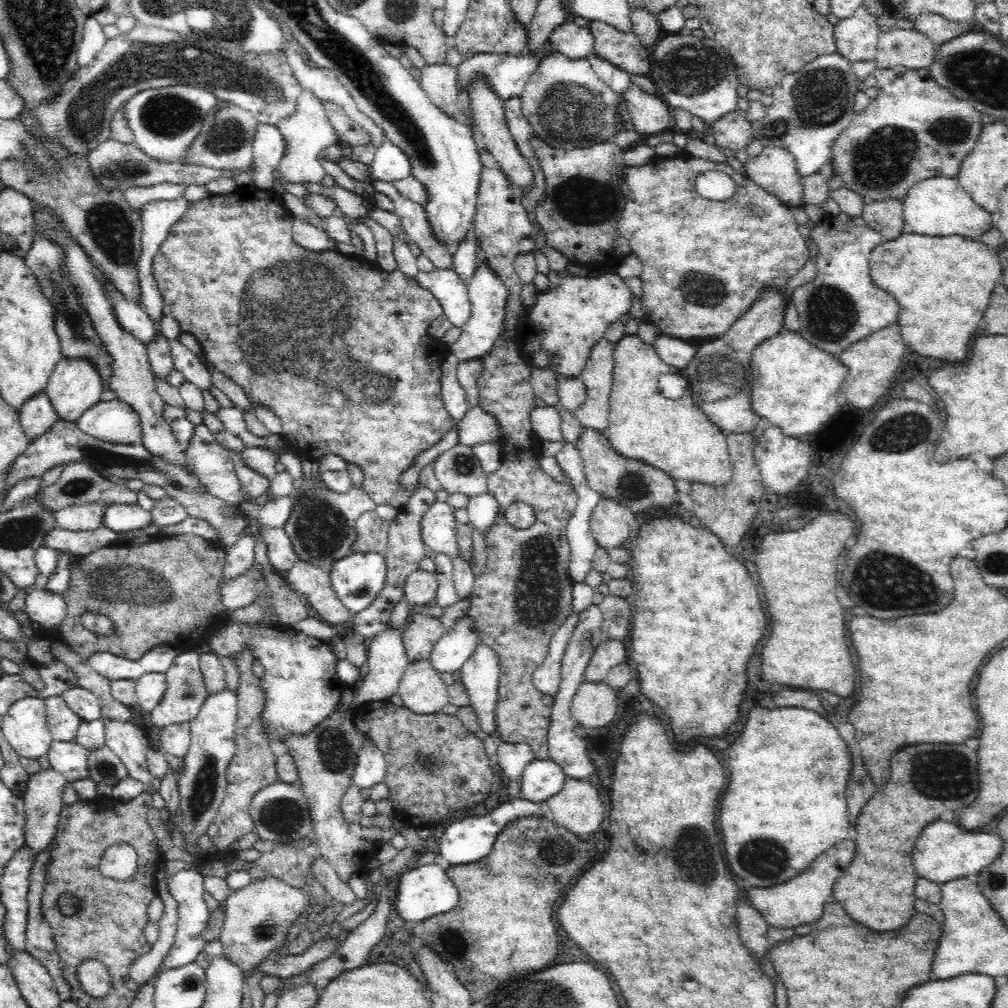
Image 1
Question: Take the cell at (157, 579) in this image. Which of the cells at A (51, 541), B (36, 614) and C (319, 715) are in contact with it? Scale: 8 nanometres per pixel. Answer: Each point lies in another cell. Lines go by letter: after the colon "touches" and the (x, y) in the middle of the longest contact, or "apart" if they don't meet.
A: touches (98, 548)
B: touches (66, 612)
C: touches (240, 622)

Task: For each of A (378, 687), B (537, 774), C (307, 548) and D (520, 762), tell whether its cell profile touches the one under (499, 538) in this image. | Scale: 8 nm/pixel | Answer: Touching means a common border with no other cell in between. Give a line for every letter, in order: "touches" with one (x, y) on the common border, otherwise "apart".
A: apart
B: touches (542, 759)
C: apart
D: touches (523, 742)

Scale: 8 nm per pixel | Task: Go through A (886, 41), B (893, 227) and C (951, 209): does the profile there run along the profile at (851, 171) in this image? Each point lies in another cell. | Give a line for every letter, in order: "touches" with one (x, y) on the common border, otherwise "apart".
A: touches (901, 65)
B: touches (883, 199)
C: touches (925, 179)

